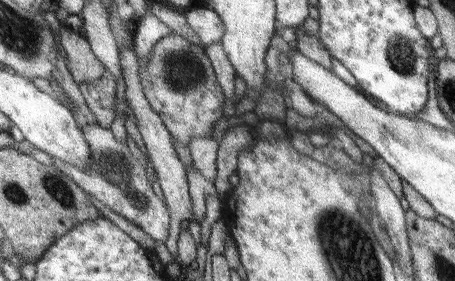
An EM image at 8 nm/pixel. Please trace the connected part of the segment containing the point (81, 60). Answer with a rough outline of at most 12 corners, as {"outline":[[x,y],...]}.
{"outline":[[62,25],[66,65],[77,85],[106,67],[89,41]]}

